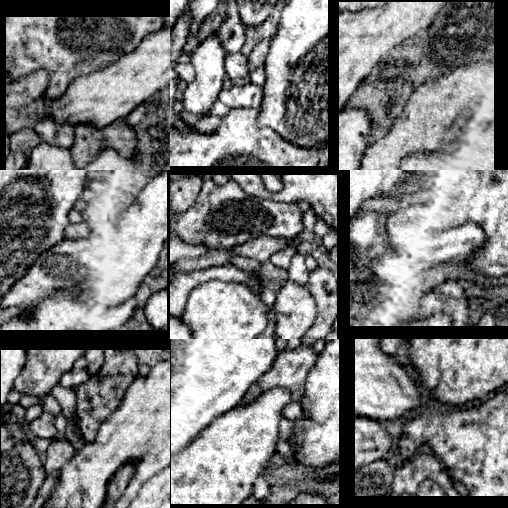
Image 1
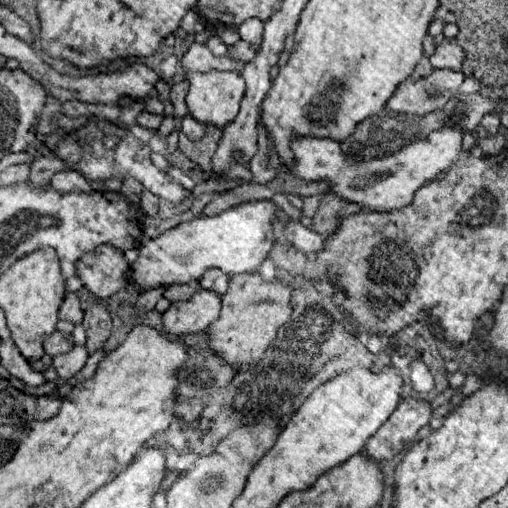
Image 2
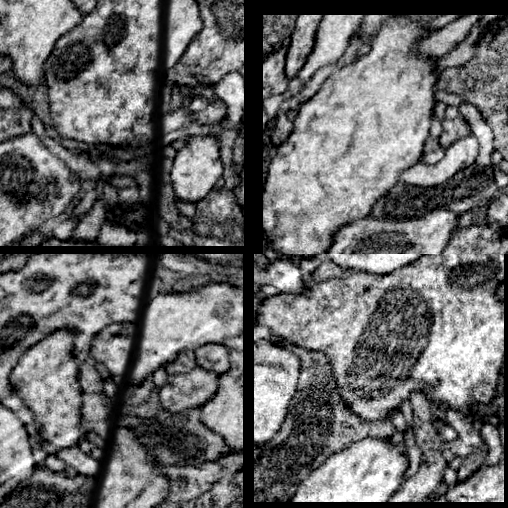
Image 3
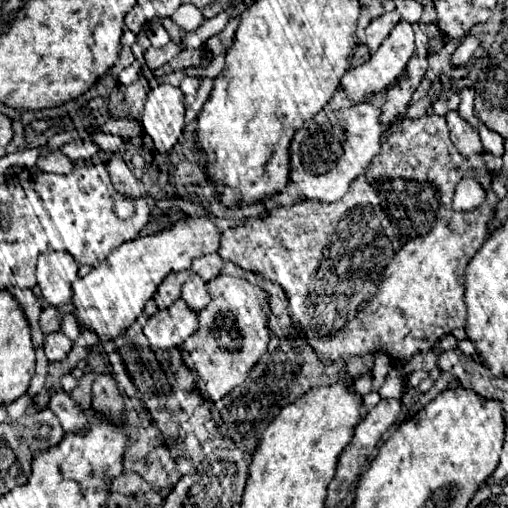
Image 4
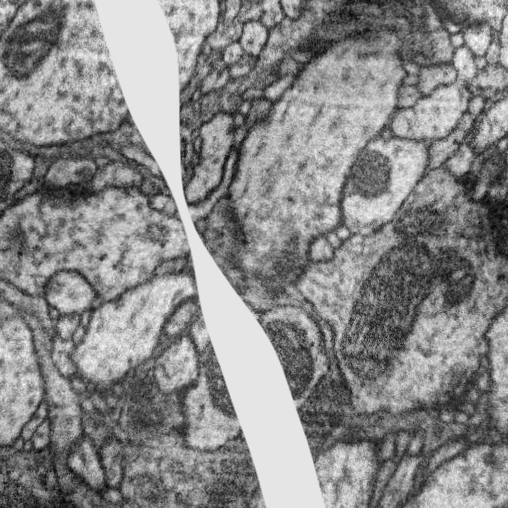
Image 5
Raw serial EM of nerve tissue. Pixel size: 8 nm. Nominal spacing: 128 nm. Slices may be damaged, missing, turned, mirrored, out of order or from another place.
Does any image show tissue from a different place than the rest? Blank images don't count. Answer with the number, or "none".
none

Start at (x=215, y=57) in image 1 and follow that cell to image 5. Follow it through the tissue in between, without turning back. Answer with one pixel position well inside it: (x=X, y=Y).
(x=217, y=141)

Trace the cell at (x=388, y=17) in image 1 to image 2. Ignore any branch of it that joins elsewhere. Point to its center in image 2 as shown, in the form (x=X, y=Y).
(x=102, y=423)

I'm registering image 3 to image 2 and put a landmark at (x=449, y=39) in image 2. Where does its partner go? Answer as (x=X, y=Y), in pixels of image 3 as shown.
(x=468, y=108)

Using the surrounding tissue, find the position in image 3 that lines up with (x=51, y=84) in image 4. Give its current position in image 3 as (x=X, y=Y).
(x=120, y=148)

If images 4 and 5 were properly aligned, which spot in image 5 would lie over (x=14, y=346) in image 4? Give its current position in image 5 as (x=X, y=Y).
(x=30, y=365)

